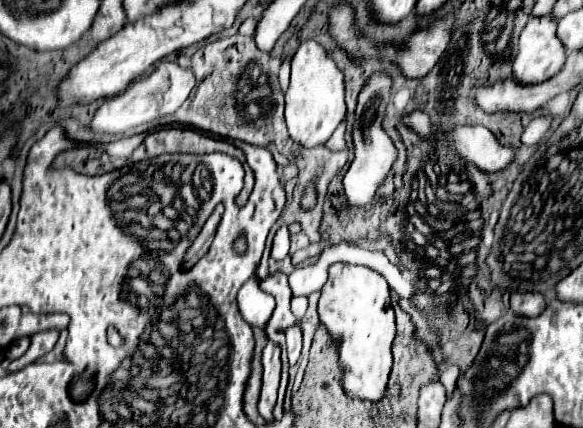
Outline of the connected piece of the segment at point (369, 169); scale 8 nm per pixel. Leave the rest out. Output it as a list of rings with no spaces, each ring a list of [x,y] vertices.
[[[374,71],[366,79],[366,83],[358,95],[356,119],[354,119],[354,129],[352,129],[354,161],[350,163],[350,167],[342,179],[346,201],[354,209],[362,209],[368,203],[372,203],[372,199],[376,197],[380,185],[384,185],[384,181],[386,181],[386,177],[388,177],[388,173],[390,173],[390,169],[398,157],[398,149],[396,149],[394,141],[382,129],[384,115],[378,111],[380,107],[388,107],[386,99],[390,99],[390,89],[392,89],[392,77],[386,71]]]

